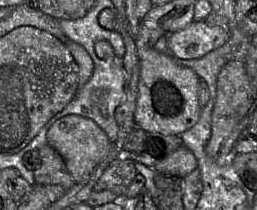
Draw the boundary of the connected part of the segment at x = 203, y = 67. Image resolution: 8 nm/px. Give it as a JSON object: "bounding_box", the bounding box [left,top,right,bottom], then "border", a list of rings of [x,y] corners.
{"bounding_box":[174,37,236,102],"border":[[[230,37],[225,44],[220,46],[201,58],[197,59],[179,59],[174,58],[179,64],[191,68],[196,72],[201,80],[207,84],[210,92],[210,99],[215,102],[217,77],[221,69],[229,61],[232,61],[232,47],[236,47],[231,43]]]}

